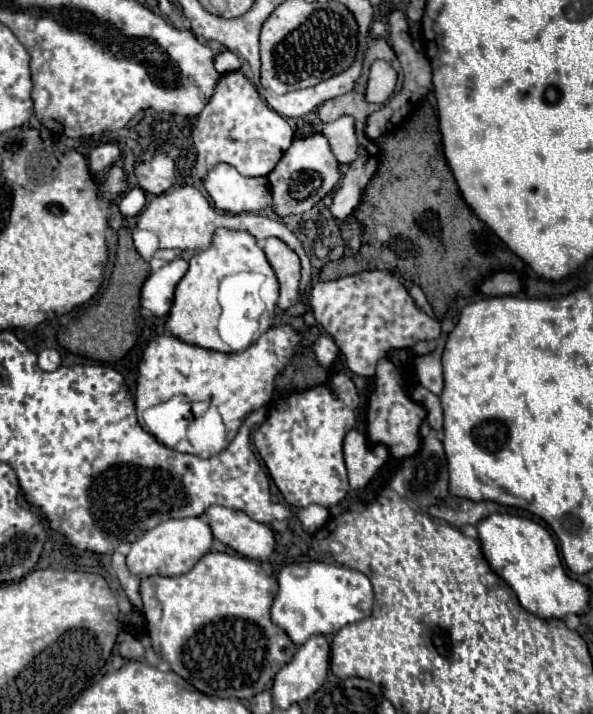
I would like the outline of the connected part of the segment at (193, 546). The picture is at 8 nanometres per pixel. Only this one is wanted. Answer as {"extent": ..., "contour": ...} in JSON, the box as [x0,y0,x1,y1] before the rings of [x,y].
{"extent":[126,518,212,576],"contour":[[[180,518],[160,522],[156,528],[148,530],[136,542],[126,556],[128,570],[138,576],[176,576],[188,572],[210,548],[212,548],[212,528],[204,518]]]}

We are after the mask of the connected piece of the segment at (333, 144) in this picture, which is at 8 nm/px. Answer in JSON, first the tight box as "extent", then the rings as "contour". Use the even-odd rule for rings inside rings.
{"extent":[322,116,356,164],"contour":[[[342,116],[334,122],[322,124],[322,134],[328,138],[328,144],[340,164],[350,164],[356,158],[356,134],[354,134],[354,118]]]}

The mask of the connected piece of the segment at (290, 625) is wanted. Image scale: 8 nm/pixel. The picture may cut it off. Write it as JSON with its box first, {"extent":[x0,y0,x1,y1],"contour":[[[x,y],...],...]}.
{"extent":[272,562,374,644],"contour":[[[300,562],[284,566],[278,574],[278,596],[272,604],[272,622],[276,622],[294,644],[304,644],[314,634],[334,634],[346,624],[364,620],[372,614],[374,594],[370,580],[352,568],[326,562]]]}

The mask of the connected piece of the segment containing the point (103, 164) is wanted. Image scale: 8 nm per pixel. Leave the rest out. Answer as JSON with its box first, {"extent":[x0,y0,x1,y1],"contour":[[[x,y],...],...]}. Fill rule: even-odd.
{"extent":[88,144,122,174],"contour":[[[98,144],[88,154],[88,168],[92,174],[98,174],[102,170],[112,168],[112,164],[116,164],[120,158],[122,158],[122,154],[116,144]]]}

